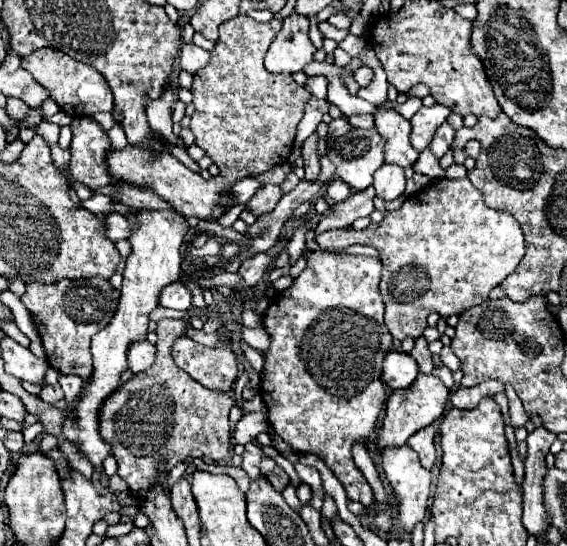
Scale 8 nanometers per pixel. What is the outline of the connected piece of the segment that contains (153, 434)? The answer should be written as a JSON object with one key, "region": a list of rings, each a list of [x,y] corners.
{"region":[[[161,320],[157,324],[157,358],[151,368],[141,374],[135,374],[129,382],[125,382],[111,398],[101,406],[101,438],[111,446],[113,456],[119,464],[119,476],[129,484],[129,492],[133,498],[143,500],[143,496],[157,484],[159,480],[159,462],[165,462],[165,470],[187,462],[191,450],[201,450],[205,456],[211,456],[215,462],[223,460],[231,450],[231,434],[229,434],[229,410],[235,406],[231,394],[207,390],[199,382],[195,382],[187,372],[179,370],[179,366],[171,360],[171,346],[175,338],[187,336],[187,320]]]}

